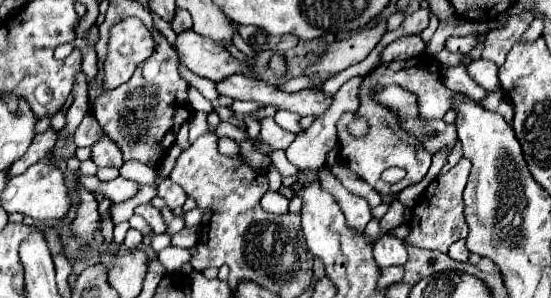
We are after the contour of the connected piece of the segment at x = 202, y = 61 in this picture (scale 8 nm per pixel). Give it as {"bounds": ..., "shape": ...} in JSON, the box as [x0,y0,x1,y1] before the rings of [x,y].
{"bounds":[175,30,245,82],"shape":[[[185,30],[177,34],[175,50],[179,62],[187,70],[191,70],[197,76],[209,78],[213,82],[219,82],[231,74],[245,72],[241,62],[237,62],[227,48],[215,46],[215,42],[195,34],[193,30]]]}

